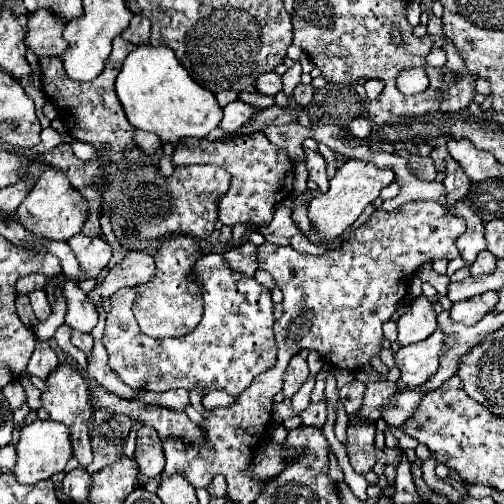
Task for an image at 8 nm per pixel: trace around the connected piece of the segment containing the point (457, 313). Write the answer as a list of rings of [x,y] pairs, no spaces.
[[[485,292],[481,296],[475,296],[473,300],[463,300],[453,304],[453,308],[449,310],[449,316],[453,322],[471,326],[471,324],[477,324],[493,308],[493,304],[497,304],[497,294]]]

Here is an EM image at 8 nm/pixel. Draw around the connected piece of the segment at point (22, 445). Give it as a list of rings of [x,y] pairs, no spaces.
[[[35,420],[21,428],[17,450],[17,464],[13,474],[19,484],[37,484],[41,480],[49,480],[53,474],[63,472],[65,464],[71,458],[71,444],[69,444],[69,428],[65,424],[57,424],[53,420]]]

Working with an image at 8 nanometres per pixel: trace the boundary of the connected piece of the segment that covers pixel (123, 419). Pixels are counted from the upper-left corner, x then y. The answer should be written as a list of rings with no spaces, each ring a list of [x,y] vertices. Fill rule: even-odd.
[[[95,410],[93,414],[93,430],[91,430],[91,448],[93,462],[87,466],[89,474],[99,472],[101,468],[117,462],[123,454],[123,442],[131,432],[131,418],[125,414],[107,414],[103,410]]]

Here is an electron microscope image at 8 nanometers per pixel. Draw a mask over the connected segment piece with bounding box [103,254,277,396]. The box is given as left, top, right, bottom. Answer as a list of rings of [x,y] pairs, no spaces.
[[[221,254],[201,256],[195,264],[193,278],[203,290],[205,314],[197,328],[181,338],[157,340],[139,330],[133,316],[135,288],[121,288],[121,292],[111,296],[111,310],[103,336],[103,344],[109,352],[109,366],[135,390],[193,390],[195,384],[203,384],[207,392],[223,388],[229,396],[239,396],[257,374],[275,364],[277,348],[273,338],[275,318],[271,292],[255,278],[233,272]]]

